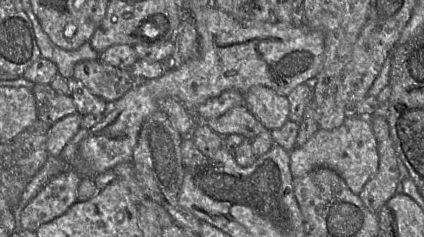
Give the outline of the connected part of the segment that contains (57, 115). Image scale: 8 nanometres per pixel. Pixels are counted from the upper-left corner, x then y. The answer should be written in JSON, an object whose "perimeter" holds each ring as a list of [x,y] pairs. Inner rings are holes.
{"perimeter":[[[35,84],[32,91],[37,103],[37,117],[49,125],[77,112],[71,95],[54,90],[50,84]]]}

